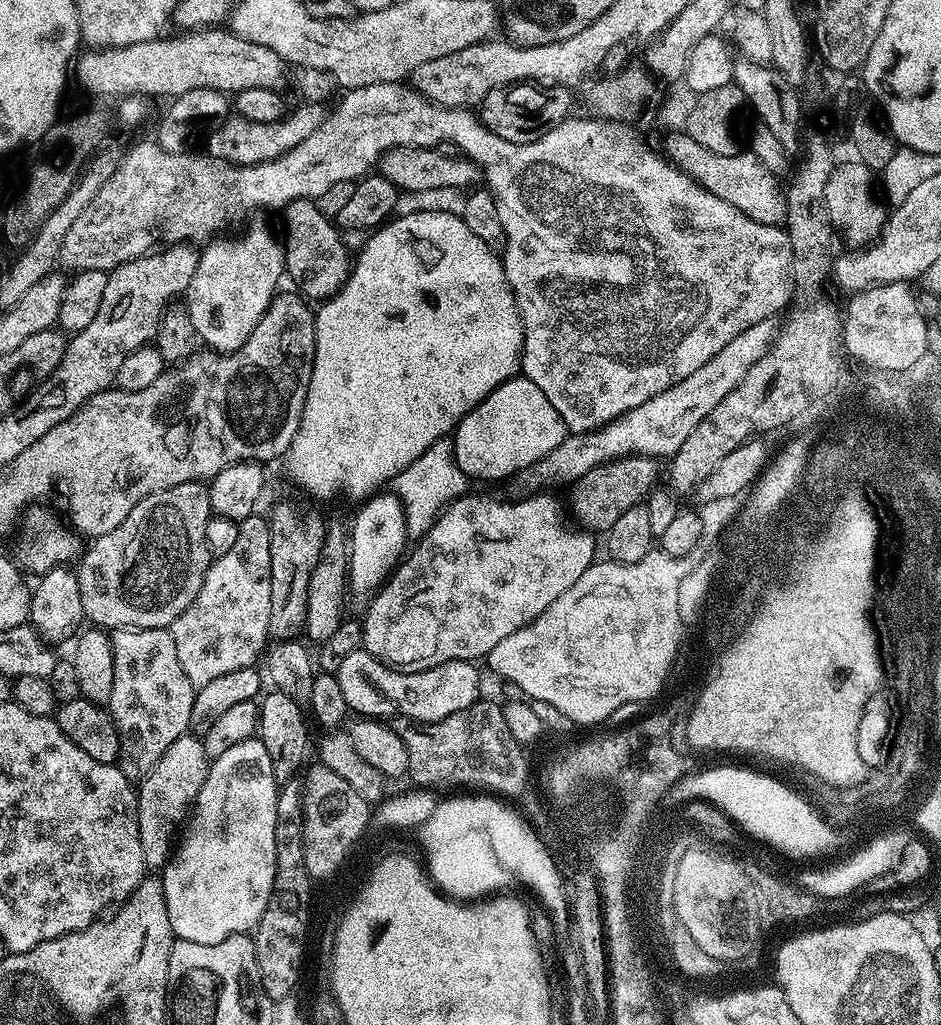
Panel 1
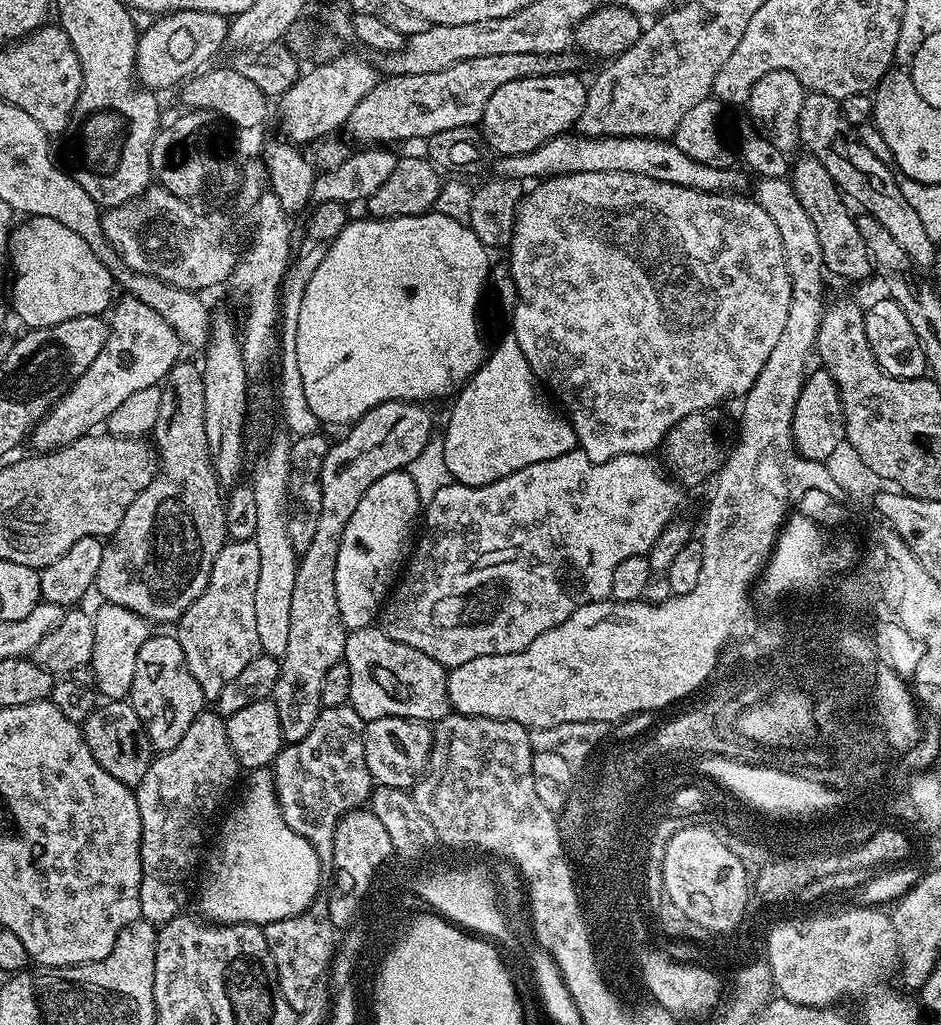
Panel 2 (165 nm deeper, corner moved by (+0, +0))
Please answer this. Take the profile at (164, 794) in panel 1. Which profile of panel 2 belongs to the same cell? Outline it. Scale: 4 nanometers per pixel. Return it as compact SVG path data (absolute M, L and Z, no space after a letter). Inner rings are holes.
M215 710L200 711L194 718L194 722L190 722L190 730L186 730L186 734L182 734L182 742L178 742L178 746L174 746L174 750L159 753L153 759L152 765L146 770L142 782L136 785L134 789L138 802L138 814L142 824L142 834L140 835L140 914L143 919L150 921L151 924L157 926L165 924L185 911L184 903L188 900L188 879L192 876L192 867L196 864L196 855L200 852L200 843L204 840L204 831L208 828L208 819L215 814L216 807L227 798L228 791L235 786L236 775L241 775L240 763L236 760L234 750L230 750L230 738L226 738L224 722L224 717L220 716Z

